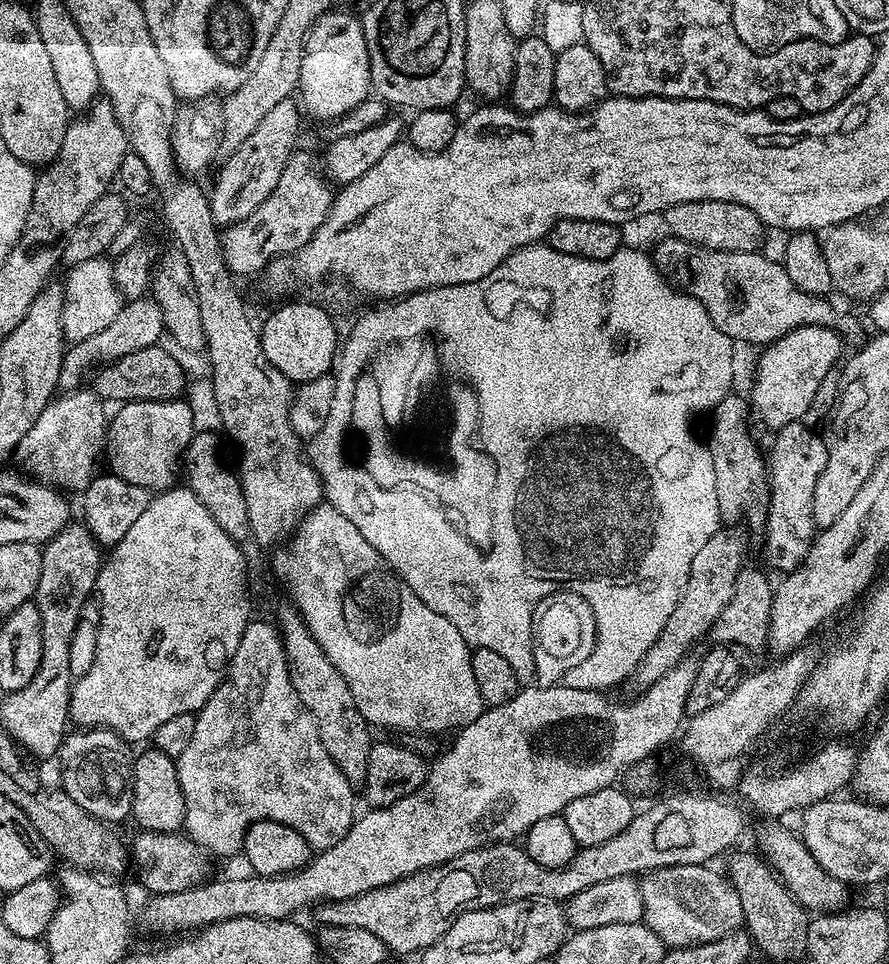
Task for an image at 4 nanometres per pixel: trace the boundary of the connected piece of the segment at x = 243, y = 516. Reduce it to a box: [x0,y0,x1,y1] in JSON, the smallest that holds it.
[182,432,250,542]

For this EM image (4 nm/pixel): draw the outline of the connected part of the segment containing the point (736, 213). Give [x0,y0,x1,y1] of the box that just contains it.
[662,200,766,252]

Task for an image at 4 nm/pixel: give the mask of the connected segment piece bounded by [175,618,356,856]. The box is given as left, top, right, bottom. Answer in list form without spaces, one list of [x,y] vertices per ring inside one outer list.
[[[256,618],[246,626],[224,681],[195,713],[194,734],[186,750],[175,757],[178,782],[186,802],[183,831],[205,853],[213,852],[216,856],[232,856],[235,852],[237,855],[243,849],[246,830],[259,820],[282,822],[298,830],[316,850],[331,848],[352,829],[352,811],[356,808],[354,785],[326,754],[314,718],[310,718],[302,698],[298,698],[298,690],[290,682],[280,633],[269,624]]]

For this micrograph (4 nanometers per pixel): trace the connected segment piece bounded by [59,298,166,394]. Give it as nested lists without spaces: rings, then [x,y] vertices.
[[[141,298],[127,301],[121,307],[118,318],[114,318],[114,322],[110,322],[110,326],[106,326],[106,330],[102,330],[98,334],[90,334],[90,338],[85,340],[75,341],[65,351],[59,387],[68,394],[77,391],[83,385],[80,383],[83,382],[84,375],[88,371],[91,373],[97,366],[111,364],[113,360],[122,358],[126,354],[134,354],[134,350],[142,350],[160,344],[162,340],[160,335],[163,337],[165,332],[164,315],[155,300]]]

